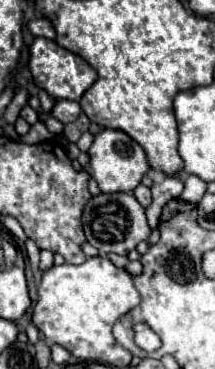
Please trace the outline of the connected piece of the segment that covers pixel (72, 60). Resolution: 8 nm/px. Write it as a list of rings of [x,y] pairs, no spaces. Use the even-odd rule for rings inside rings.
[[[34,38],[34,44],[30,46],[30,72],[34,76],[34,84],[38,88],[44,88],[52,98],[66,98],[66,100],[80,100],[82,94],[94,84],[96,72],[90,68],[88,62],[74,56],[72,52],[60,48],[56,42],[46,38]]]

